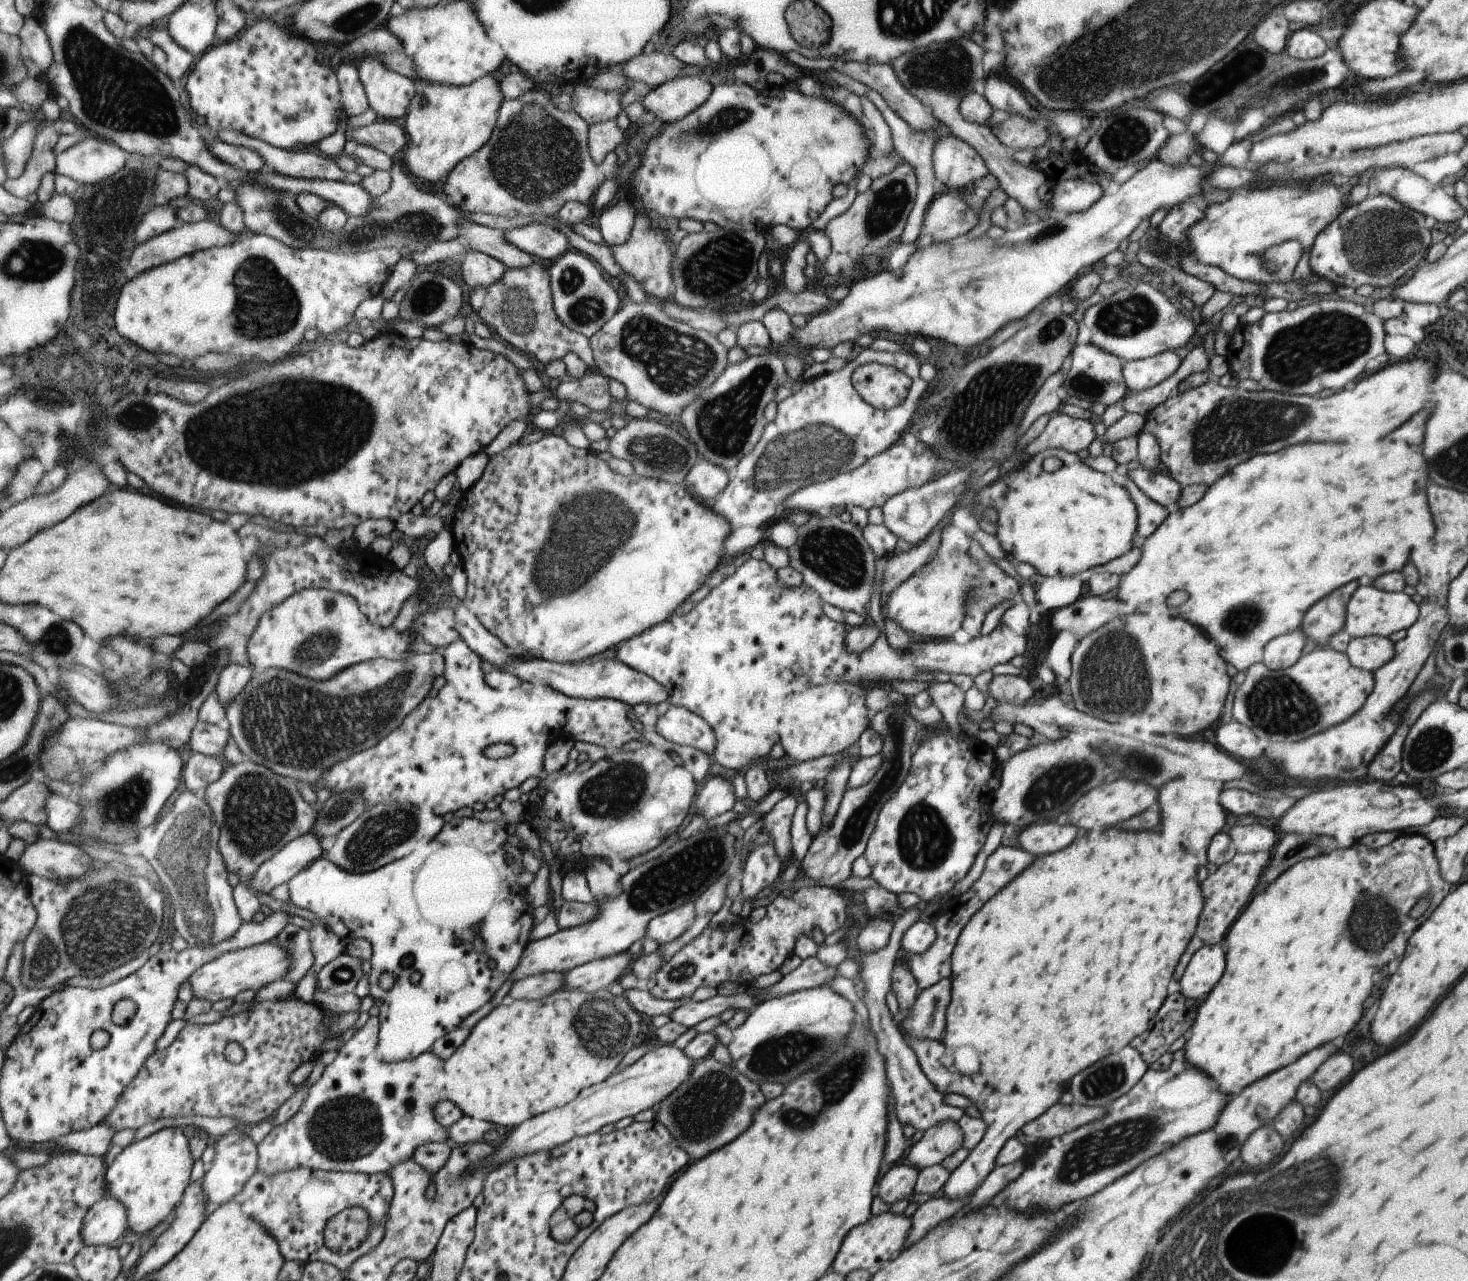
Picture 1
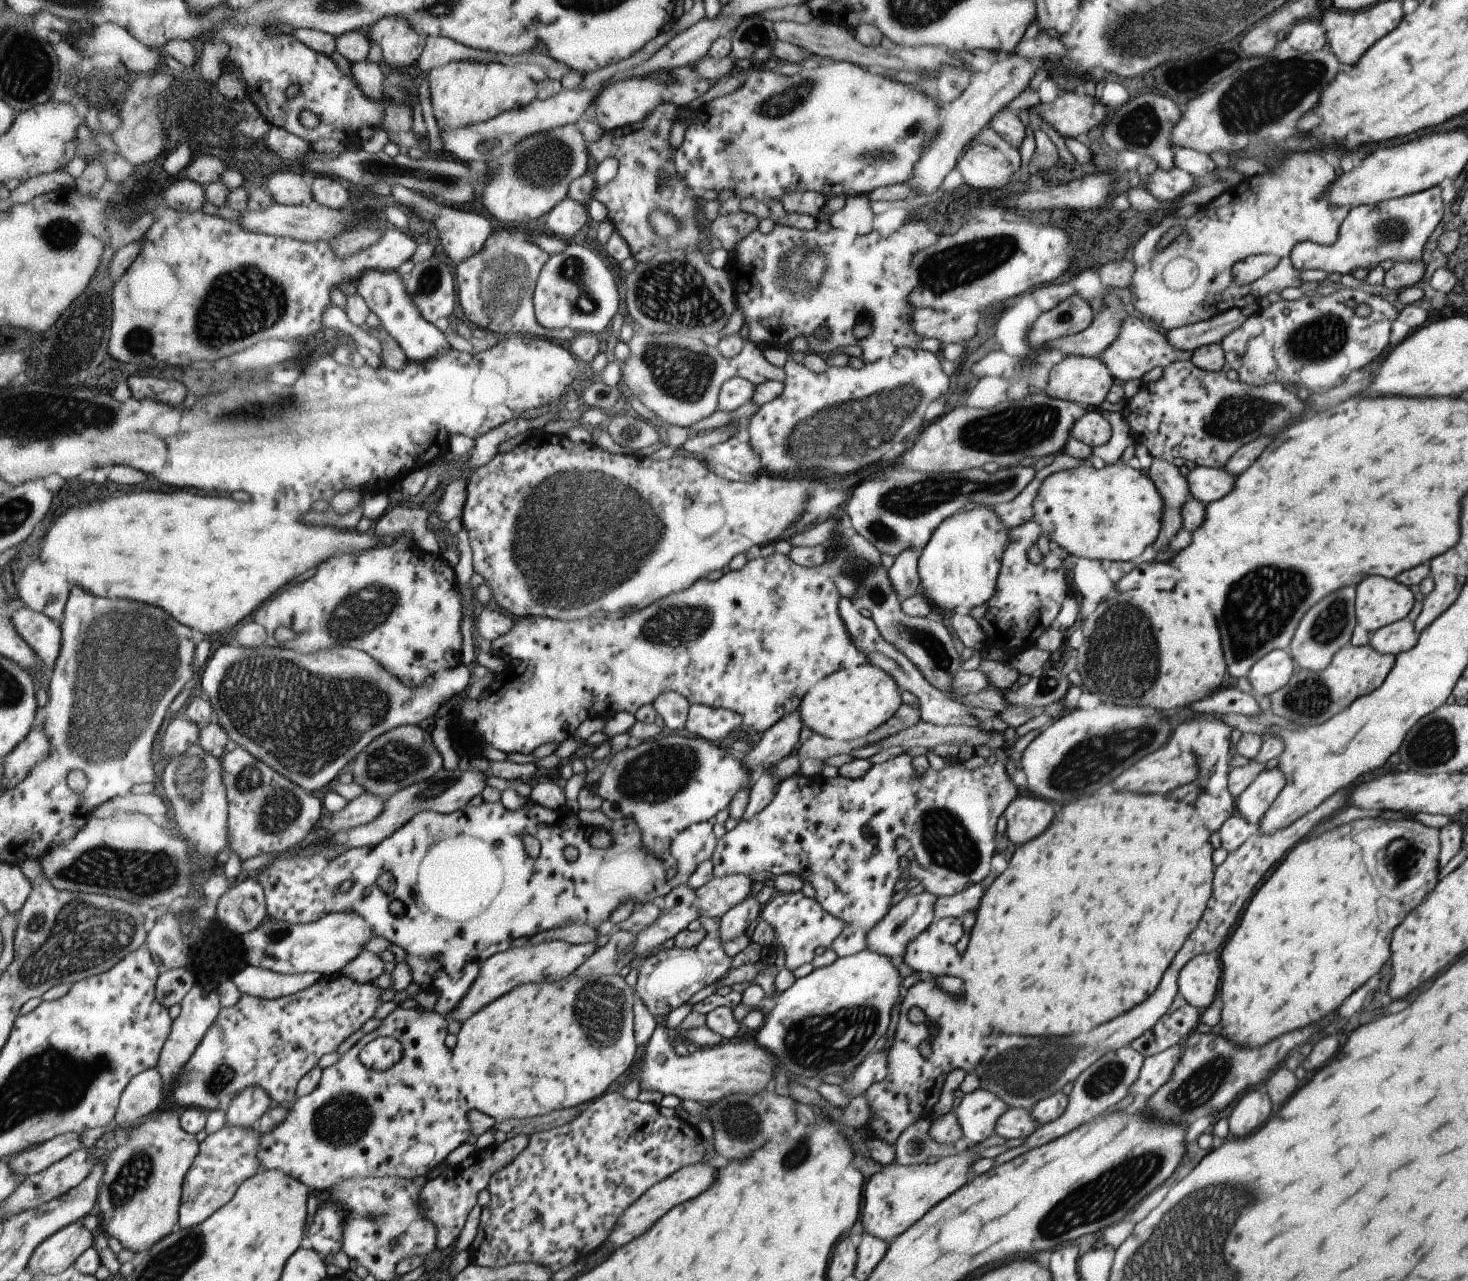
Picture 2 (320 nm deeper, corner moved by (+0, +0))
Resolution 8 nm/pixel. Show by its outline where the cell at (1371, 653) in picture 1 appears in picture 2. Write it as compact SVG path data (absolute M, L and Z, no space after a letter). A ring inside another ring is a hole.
M1405 617L1373 631L1368 644L1381 654L1397 656L1413 648L1417 637L1414 624Z

